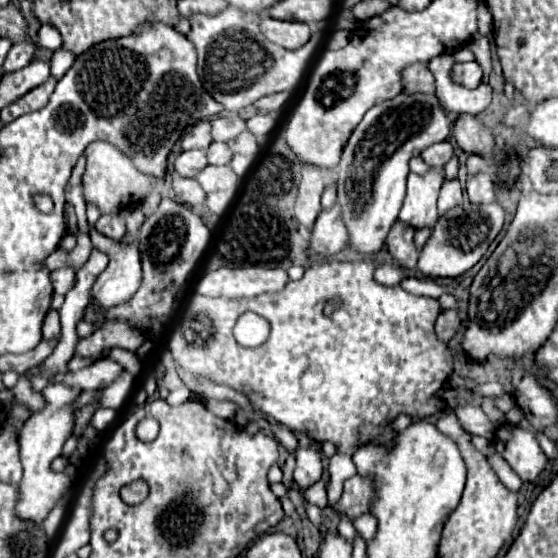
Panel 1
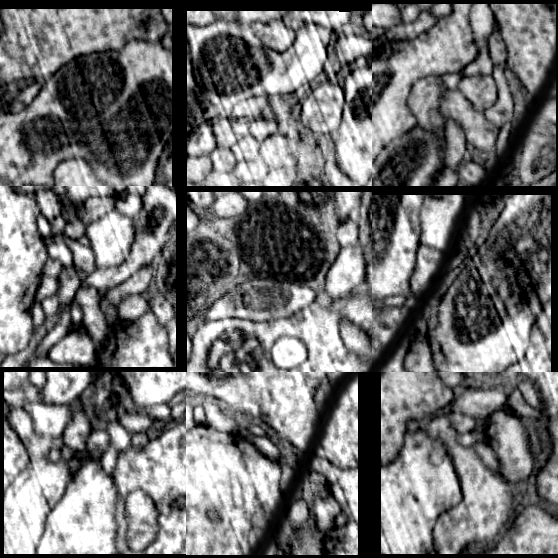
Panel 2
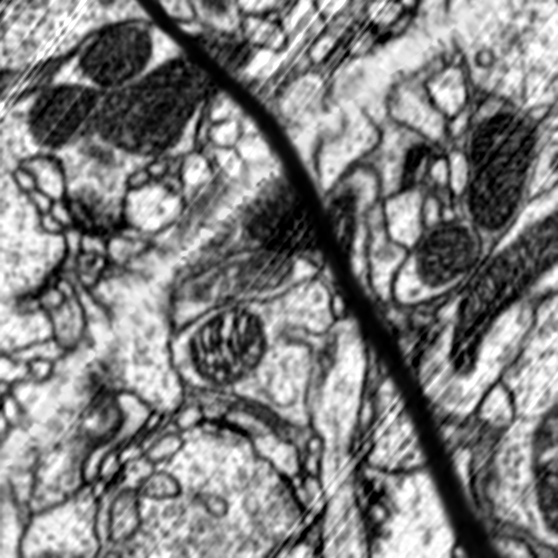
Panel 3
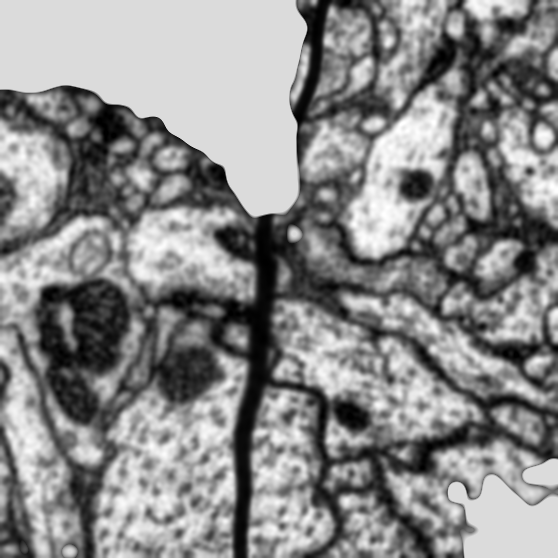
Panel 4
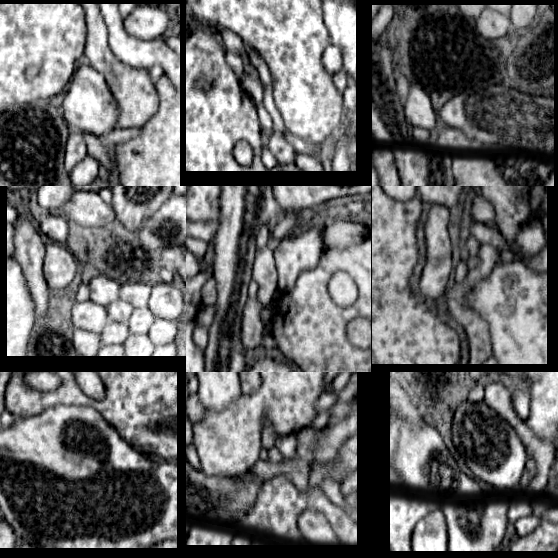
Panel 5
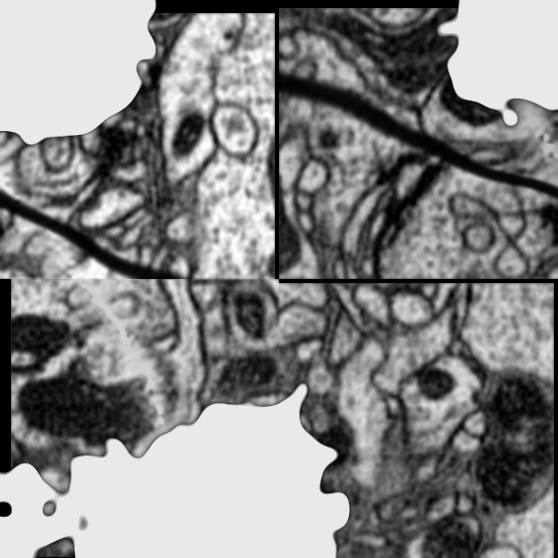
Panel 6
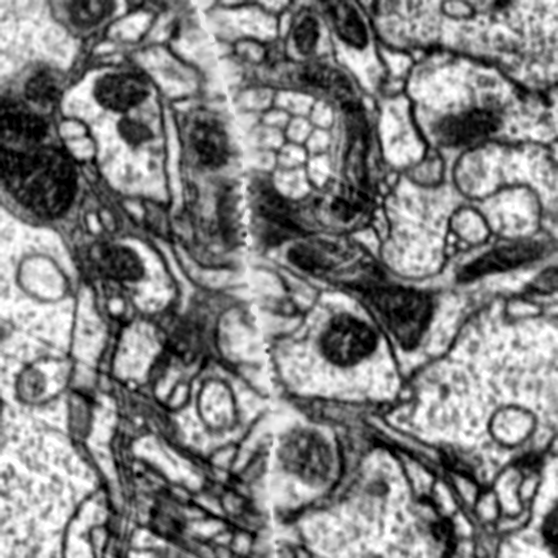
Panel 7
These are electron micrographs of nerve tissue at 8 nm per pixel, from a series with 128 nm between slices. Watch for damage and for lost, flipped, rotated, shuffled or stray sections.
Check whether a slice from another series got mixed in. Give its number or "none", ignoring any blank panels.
4

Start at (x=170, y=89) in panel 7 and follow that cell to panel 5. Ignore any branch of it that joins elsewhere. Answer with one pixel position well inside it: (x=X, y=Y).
(x=138, y=100)

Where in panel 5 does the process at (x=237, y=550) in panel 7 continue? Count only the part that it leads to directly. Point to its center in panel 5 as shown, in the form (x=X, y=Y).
(x=253, y=331)

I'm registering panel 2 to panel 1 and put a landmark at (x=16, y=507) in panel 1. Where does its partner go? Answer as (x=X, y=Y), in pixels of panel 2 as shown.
(x=14, y=500)

